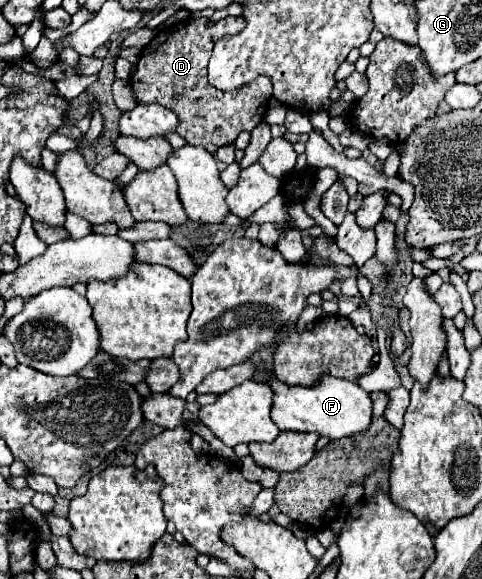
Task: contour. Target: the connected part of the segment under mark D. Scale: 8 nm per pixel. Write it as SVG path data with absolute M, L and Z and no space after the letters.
M197 16L187 22L177 22L157 32L157 36L143 48L135 72L129 78L139 104L161 104L173 110L179 118L177 134L185 138L187 144L203 146L211 154L215 154L219 146L233 144L239 132L251 132L263 120L269 98L273 96L273 84L267 76L259 76L245 84L245 88L233 92L217 90L207 82L207 62L213 44L221 40L221 36L235 36L243 28L243 16L227 16L219 22L211 22L209 16Z

